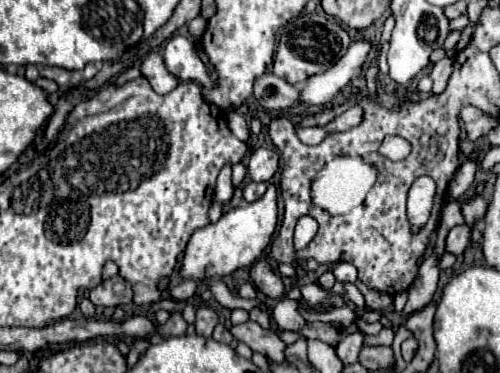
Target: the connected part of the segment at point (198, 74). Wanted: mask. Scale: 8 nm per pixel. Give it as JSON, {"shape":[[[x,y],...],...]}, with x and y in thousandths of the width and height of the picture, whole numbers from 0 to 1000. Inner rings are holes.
{"shape":[[[348,94],[332,110],[328,126],[328,174],[332,185],[360,217],[392,217],[408,233],[428,233],[432,223],[424,223],[424,212],[416,206],[412,174],[396,158],[384,110],[360,94]]]}

